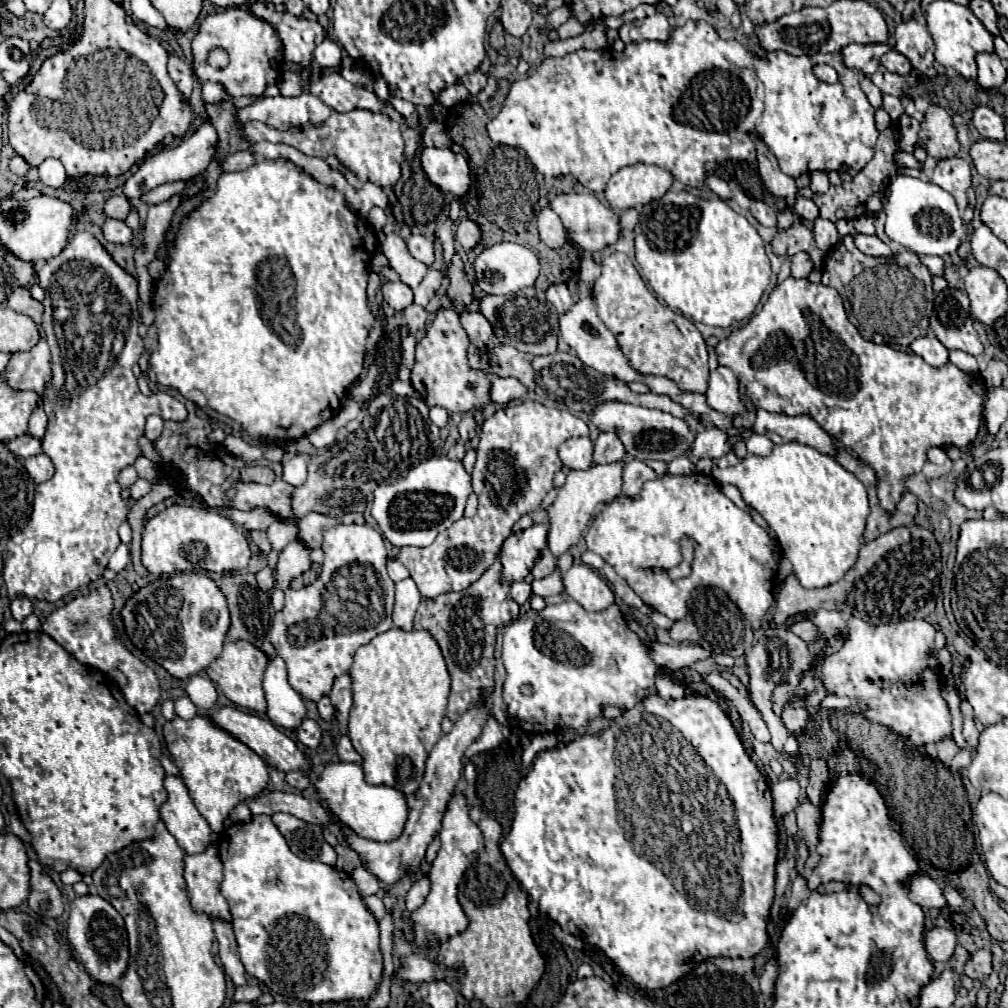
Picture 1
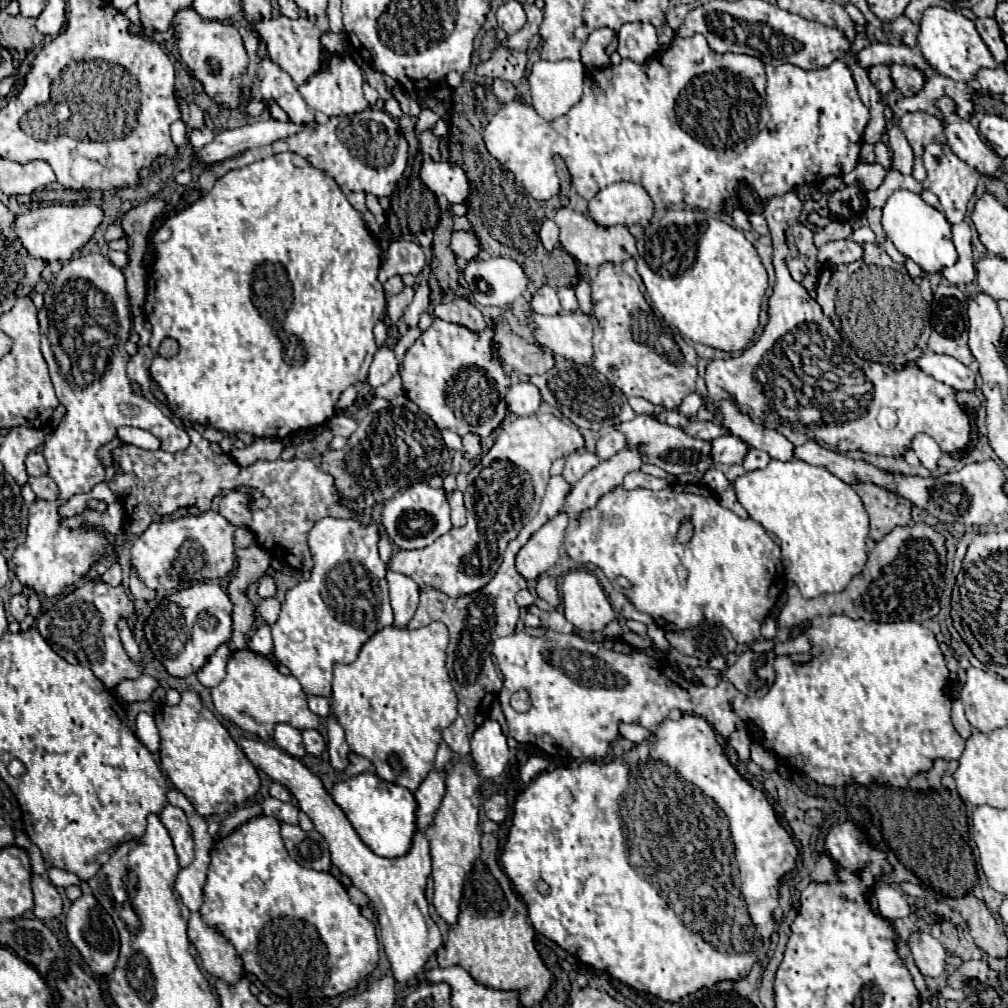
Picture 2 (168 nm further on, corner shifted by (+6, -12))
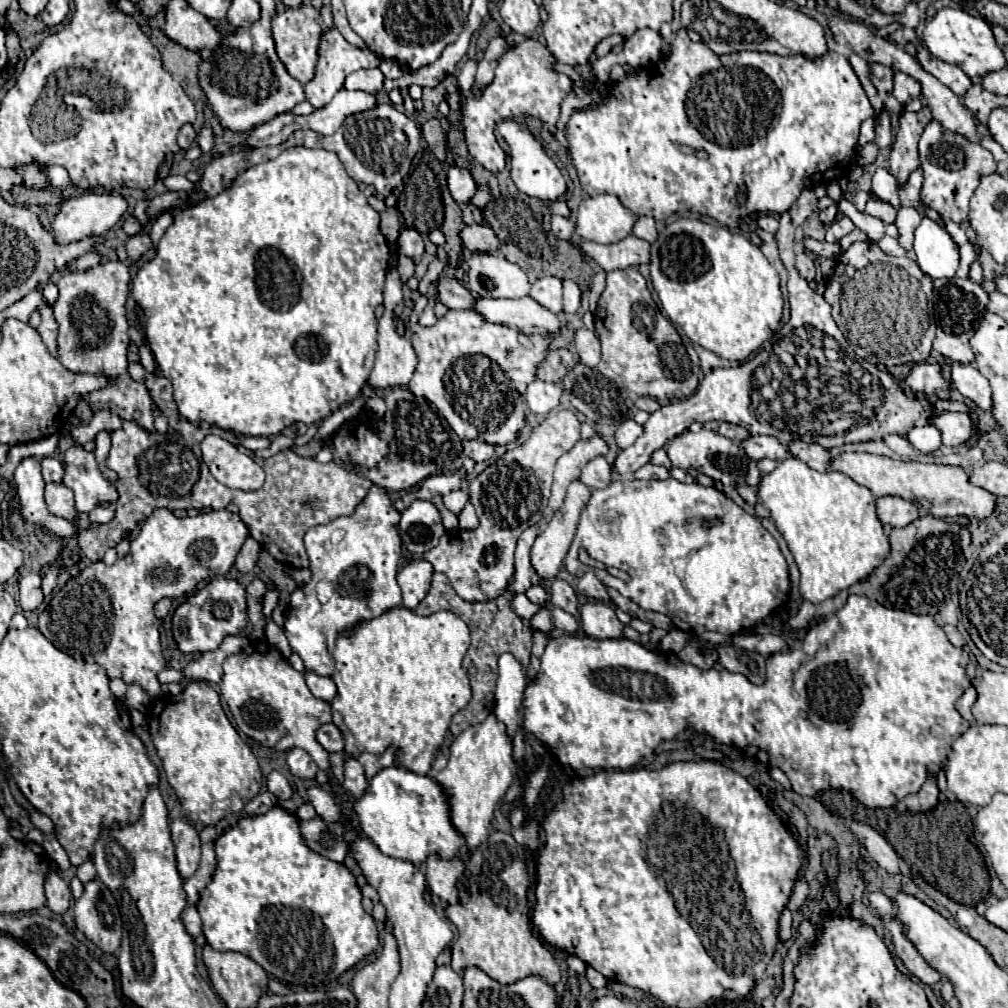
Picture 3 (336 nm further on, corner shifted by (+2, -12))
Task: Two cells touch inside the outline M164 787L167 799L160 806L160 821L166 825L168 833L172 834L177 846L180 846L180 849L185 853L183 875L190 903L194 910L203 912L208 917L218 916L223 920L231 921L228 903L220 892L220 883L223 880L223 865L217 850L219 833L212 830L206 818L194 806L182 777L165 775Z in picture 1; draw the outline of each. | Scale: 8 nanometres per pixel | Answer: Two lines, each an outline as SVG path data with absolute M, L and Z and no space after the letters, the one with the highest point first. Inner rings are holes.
M165 775L167 799L160 806L160 821L185 854L201 854L208 846L217 845L219 833L212 830L206 818L198 812L182 777Z
M217 845L208 846L201 854L185 854L183 861L185 885L194 910L231 921L228 903L220 892L223 865Z

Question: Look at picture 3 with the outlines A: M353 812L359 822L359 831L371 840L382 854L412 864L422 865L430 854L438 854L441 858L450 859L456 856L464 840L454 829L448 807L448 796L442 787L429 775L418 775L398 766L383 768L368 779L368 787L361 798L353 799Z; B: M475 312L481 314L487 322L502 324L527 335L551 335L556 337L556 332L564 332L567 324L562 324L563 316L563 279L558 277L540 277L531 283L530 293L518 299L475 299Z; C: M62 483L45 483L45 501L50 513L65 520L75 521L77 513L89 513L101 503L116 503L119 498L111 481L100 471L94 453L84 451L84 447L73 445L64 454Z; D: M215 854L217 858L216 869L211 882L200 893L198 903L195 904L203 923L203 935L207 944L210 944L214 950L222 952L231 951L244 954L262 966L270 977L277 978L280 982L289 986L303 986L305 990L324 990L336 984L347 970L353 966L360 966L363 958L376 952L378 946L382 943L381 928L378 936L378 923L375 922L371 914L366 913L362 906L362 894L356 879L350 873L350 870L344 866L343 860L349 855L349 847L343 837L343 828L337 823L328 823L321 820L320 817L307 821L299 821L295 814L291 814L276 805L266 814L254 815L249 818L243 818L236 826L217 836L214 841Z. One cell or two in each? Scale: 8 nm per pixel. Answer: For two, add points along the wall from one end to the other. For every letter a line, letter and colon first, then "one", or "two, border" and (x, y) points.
A: one
B: two, border (529, 294), (544, 306), (560, 317)
C: two, border (62, 483), (72, 490), (74, 506), (77, 512)
D: two, border (299, 821), (299, 833), (304, 843), (311, 850), (323, 857), (342, 863)

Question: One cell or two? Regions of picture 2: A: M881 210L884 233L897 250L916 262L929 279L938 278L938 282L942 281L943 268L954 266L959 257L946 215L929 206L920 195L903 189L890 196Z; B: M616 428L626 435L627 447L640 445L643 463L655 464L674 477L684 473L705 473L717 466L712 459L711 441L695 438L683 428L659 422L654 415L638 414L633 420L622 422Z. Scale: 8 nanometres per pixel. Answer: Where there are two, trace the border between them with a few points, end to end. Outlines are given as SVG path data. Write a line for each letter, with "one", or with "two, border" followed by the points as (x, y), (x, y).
A: one
B: one

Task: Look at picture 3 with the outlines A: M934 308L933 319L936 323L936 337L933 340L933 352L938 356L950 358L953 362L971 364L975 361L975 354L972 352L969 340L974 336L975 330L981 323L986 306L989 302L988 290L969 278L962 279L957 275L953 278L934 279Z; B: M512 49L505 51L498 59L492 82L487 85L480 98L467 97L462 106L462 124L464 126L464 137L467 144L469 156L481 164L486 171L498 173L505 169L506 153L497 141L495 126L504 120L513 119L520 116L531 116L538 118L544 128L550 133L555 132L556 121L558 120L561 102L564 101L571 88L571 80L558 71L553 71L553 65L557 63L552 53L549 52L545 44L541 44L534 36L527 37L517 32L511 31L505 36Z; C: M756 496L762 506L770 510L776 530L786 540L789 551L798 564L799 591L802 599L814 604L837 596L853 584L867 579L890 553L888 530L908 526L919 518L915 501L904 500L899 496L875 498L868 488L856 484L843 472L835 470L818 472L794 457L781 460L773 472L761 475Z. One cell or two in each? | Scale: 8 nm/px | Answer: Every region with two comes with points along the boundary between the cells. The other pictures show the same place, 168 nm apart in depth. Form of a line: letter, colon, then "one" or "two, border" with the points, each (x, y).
A: one
B: one
C: two, border (876, 498), (874, 500), (876, 517), (887, 530)

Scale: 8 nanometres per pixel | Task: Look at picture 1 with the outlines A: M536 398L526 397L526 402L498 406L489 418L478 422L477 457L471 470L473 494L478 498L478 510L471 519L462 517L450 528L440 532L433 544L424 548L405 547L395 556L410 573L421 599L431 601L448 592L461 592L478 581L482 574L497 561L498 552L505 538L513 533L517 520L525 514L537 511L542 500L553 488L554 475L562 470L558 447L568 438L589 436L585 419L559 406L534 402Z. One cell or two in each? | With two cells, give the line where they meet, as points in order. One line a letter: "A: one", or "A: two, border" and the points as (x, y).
A: one

